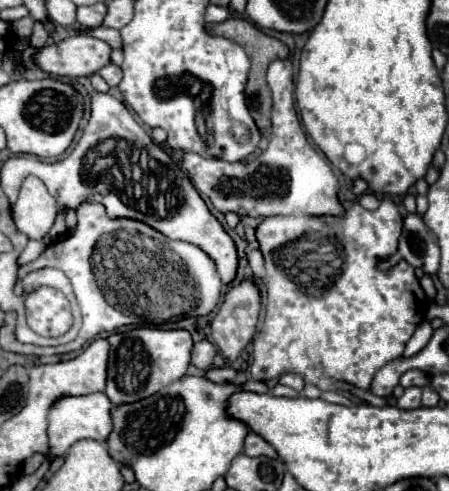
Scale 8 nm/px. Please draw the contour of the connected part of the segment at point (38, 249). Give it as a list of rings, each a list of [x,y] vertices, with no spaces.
[[[30,241],[30,243],[26,245],[26,249],[24,249],[24,253],[20,255],[18,263],[20,263],[20,265],[24,265],[24,263],[30,263],[30,261],[38,259],[42,251],[46,251],[46,243],[44,243],[44,241]]]

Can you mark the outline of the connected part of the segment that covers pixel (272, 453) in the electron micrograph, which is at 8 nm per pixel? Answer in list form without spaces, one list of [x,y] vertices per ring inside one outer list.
[[[250,431],[248,437],[246,437],[244,453],[246,453],[248,457],[260,457],[260,455],[266,455],[266,457],[272,457],[272,459],[278,457],[276,449],[274,449],[268,441],[264,441],[258,433],[252,433],[252,431]]]

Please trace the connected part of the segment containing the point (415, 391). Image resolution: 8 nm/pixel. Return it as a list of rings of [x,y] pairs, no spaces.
[[[408,387],[404,395],[398,399],[400,409],[418,409],[422,405],[422,389],[420,387]]]

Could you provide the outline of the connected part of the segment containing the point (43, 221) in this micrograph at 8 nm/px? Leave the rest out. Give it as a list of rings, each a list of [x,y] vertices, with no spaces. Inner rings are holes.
[[[26,177],[12,215],[22,233],[30,239],[44,239],[56,219],[56,201],[38,177]]]

